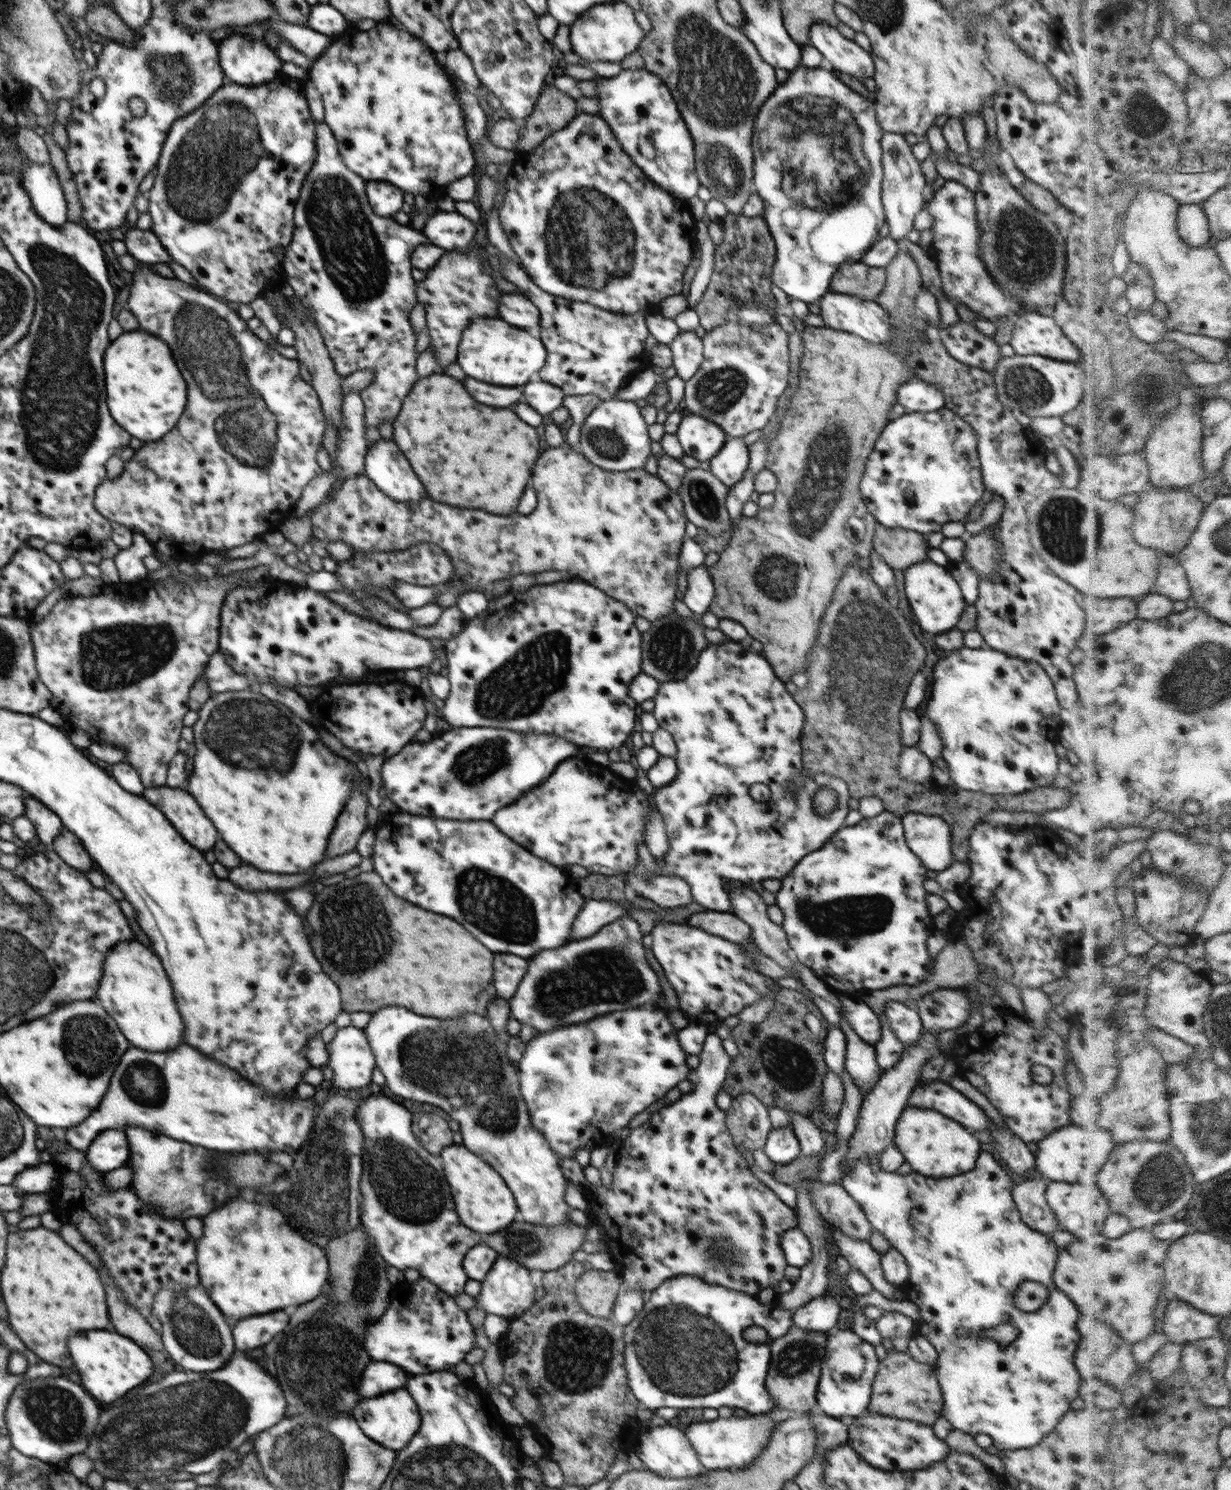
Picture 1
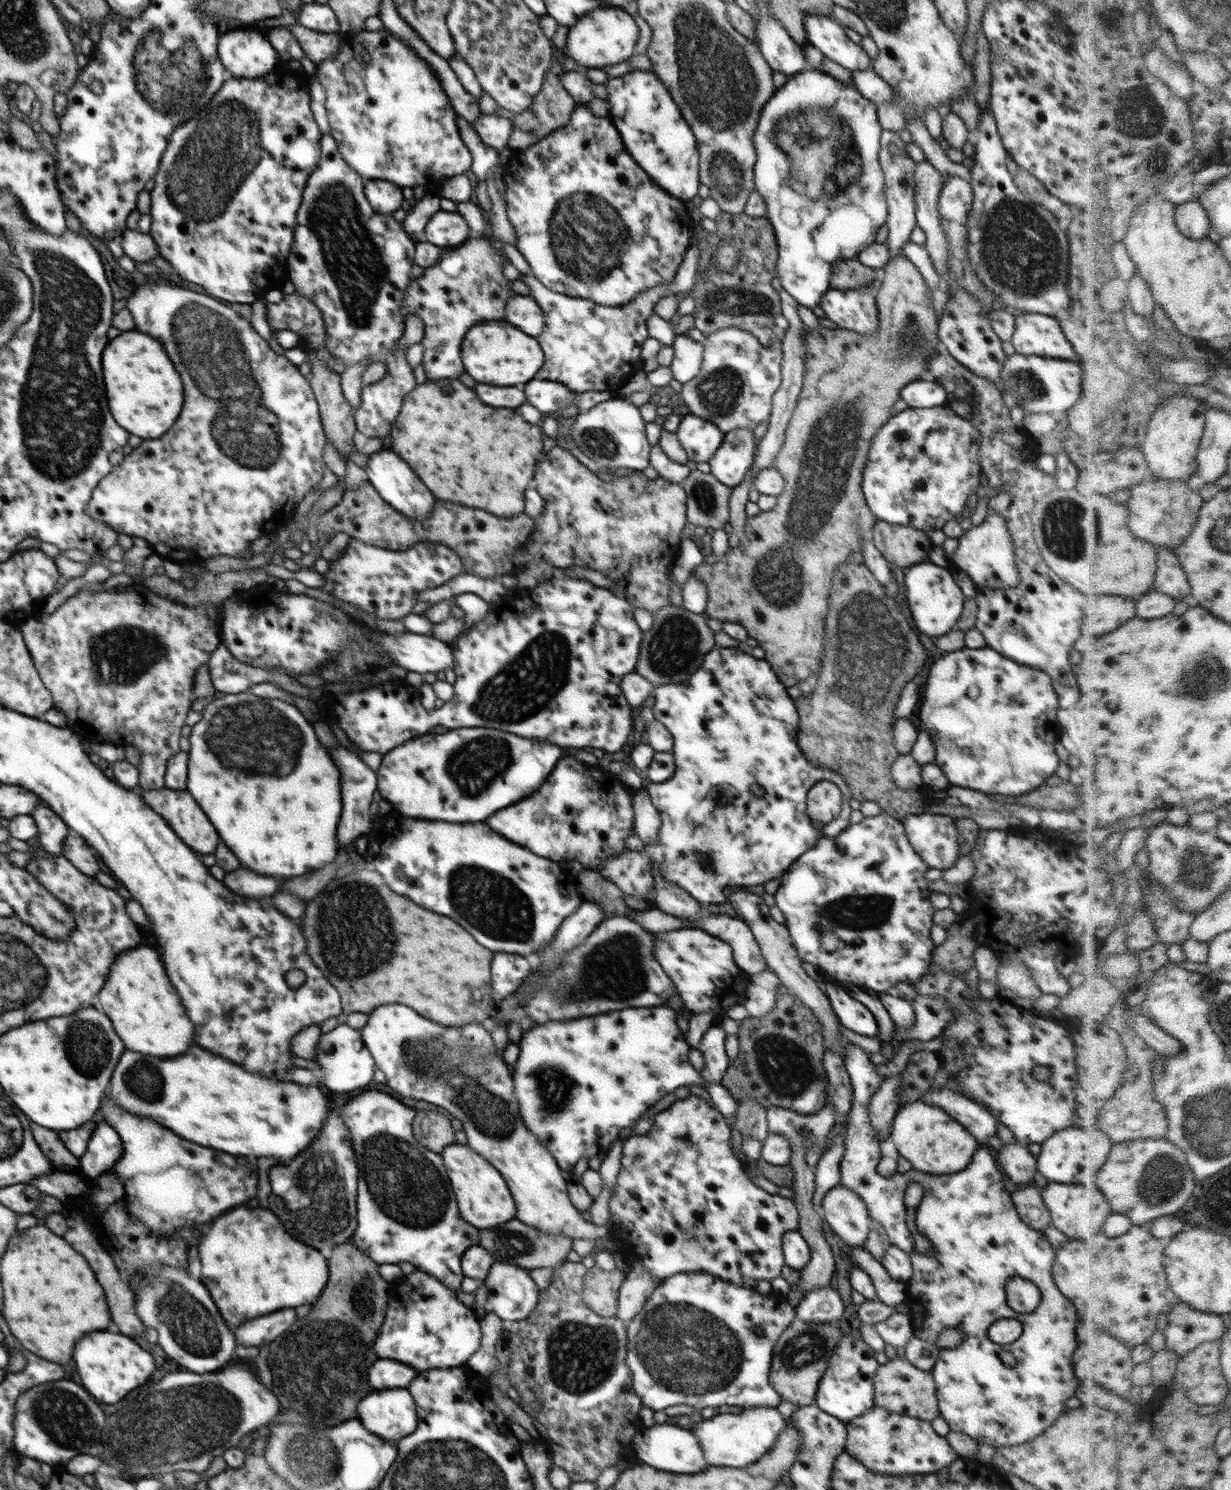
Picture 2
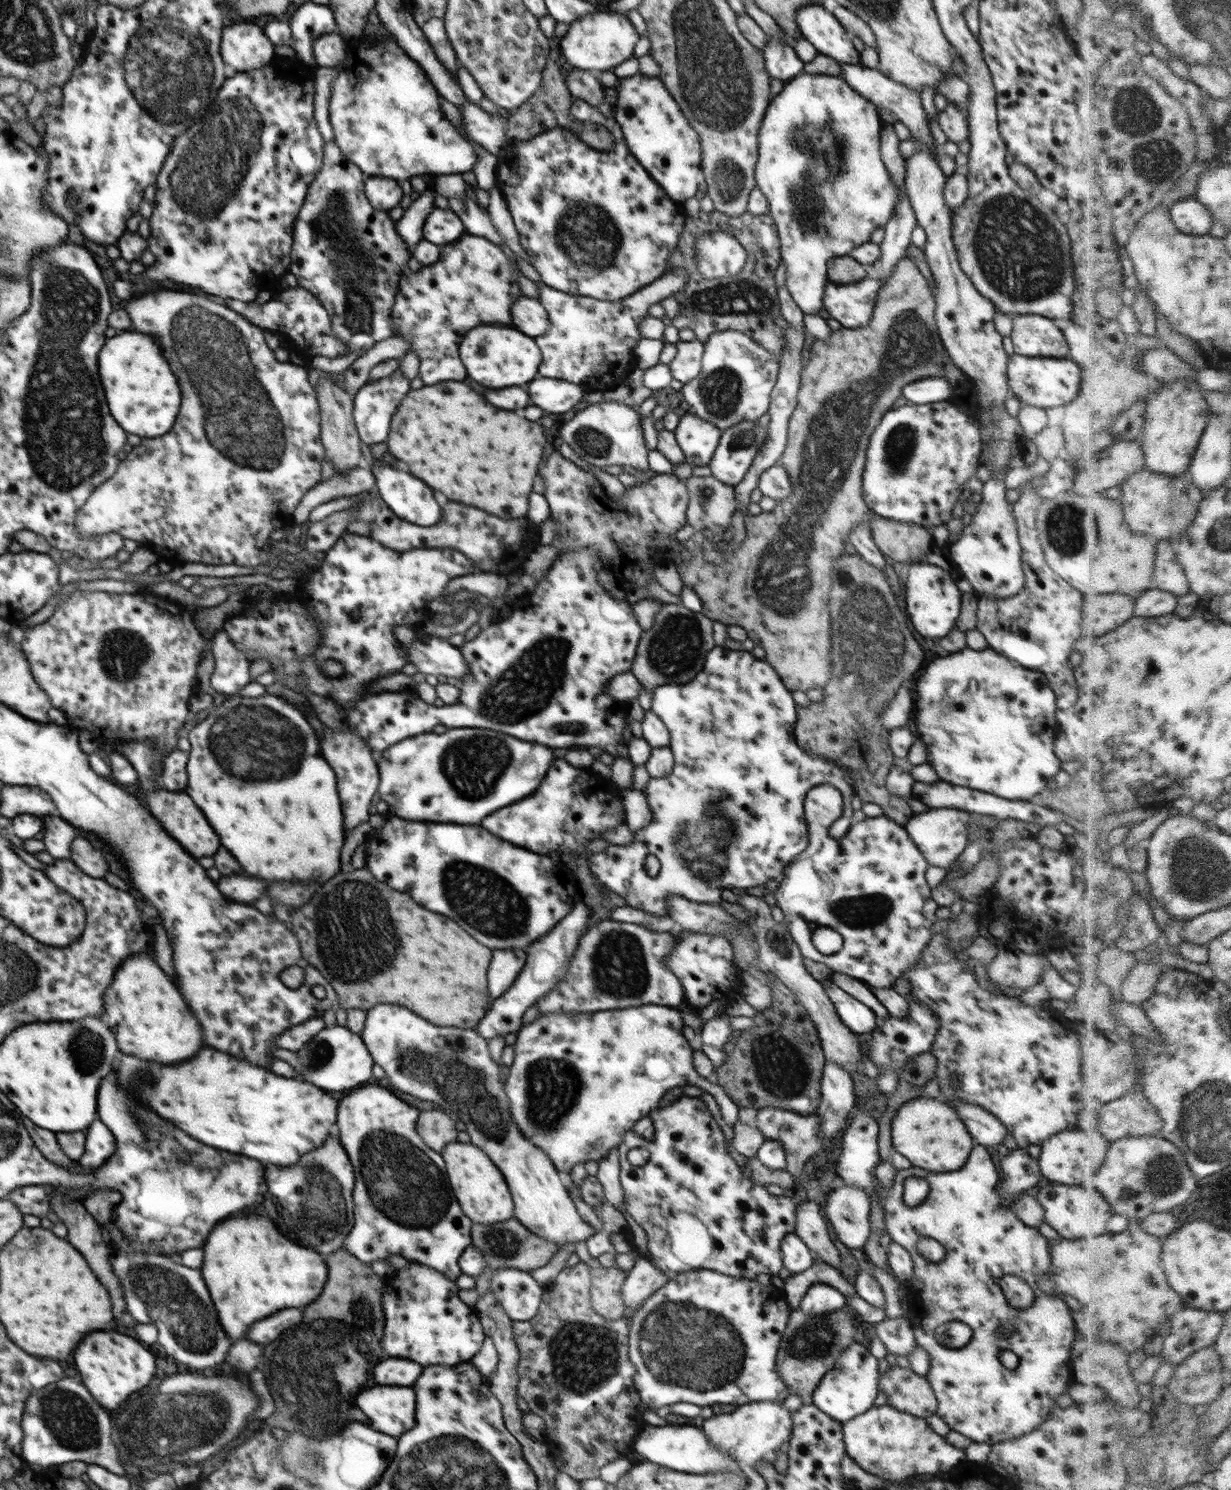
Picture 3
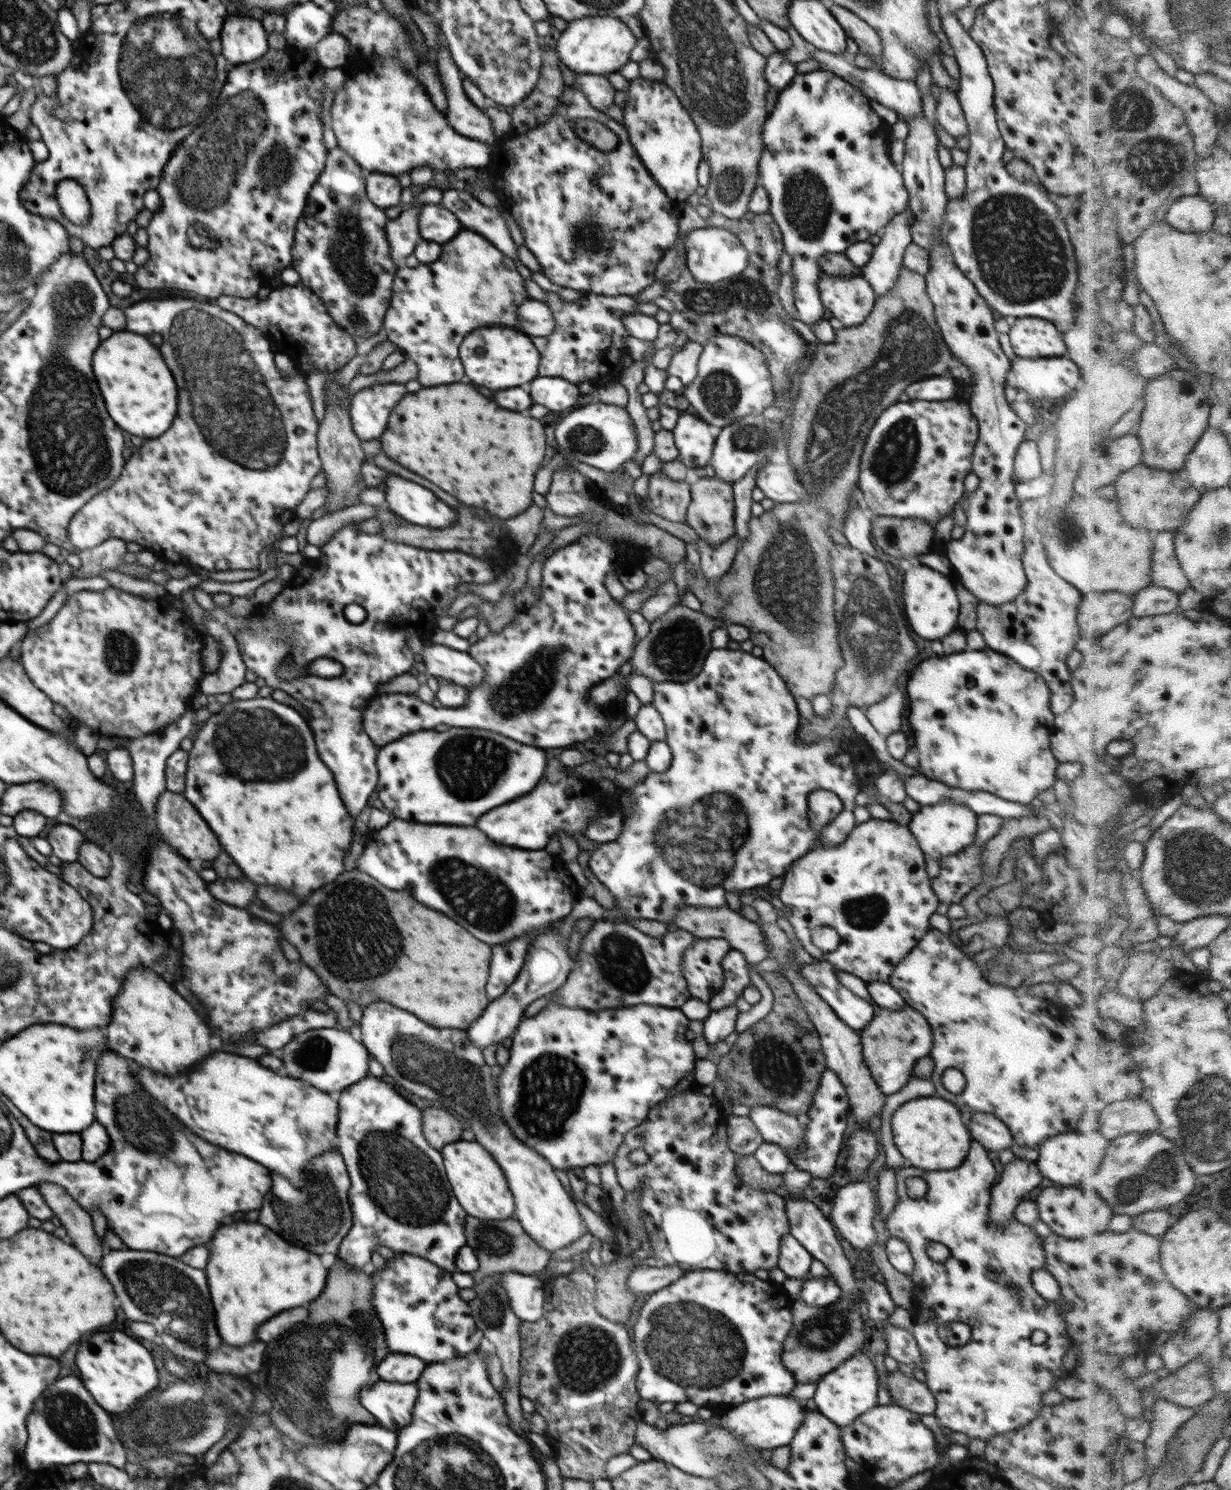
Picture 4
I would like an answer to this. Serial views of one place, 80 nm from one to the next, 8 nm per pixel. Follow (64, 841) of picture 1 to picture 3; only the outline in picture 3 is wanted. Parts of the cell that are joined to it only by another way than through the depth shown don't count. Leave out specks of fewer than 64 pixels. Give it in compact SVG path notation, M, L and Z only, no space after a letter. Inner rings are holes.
M78 835L71 842L71 860L88 876L102 879L109 872L108 863L102 852L96 850L83 836Z

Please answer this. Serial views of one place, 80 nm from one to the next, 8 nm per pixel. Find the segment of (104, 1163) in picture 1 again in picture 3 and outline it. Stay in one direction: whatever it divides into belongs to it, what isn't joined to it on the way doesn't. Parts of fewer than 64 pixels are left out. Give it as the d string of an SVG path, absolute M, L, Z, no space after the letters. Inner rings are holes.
M94 1120L86 1132L85 1151L77 1164L92 1172L95 1168L100 1168L114 1154L114 1150L116 1140L112 1132L100 1120Z

